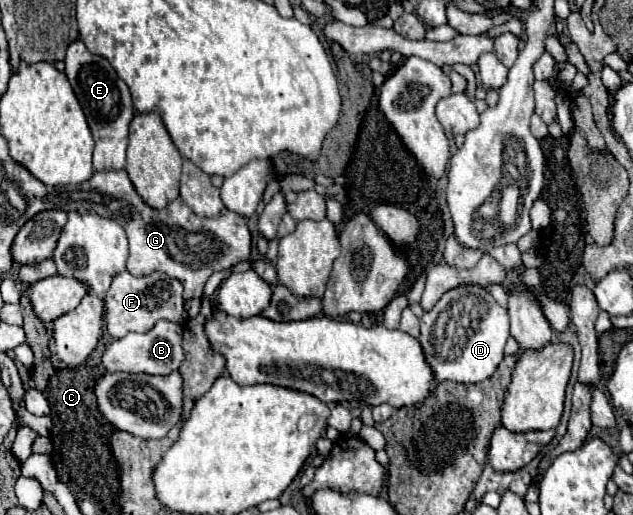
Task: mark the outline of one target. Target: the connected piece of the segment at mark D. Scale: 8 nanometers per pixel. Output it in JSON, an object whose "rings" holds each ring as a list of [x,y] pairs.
{"rings":[[[460,286],[446,292],[432,310],[424,312],[418,342],[436,382],[452,380],[458,384],[476,384],[494,374],[504,358],[508,336],[508,312],[498,306],[492,294],[480,286]]]}

